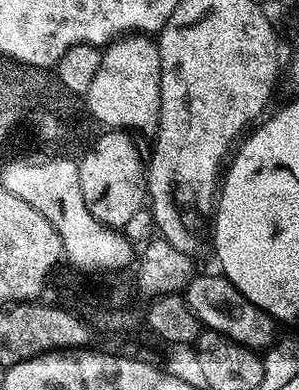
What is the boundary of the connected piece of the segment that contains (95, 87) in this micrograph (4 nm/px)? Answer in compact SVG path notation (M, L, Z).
M150 36L122 37L105 47L102 55L102 67L92 82L92 88L84 95L85 107L98 124L112 130L157 131L160 112L160 52L158 43Z

